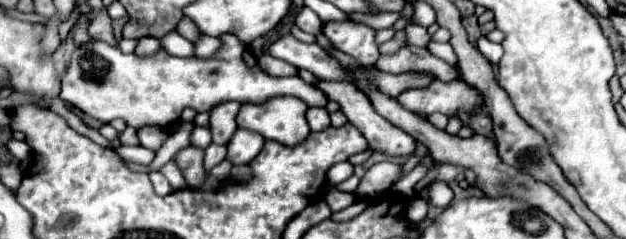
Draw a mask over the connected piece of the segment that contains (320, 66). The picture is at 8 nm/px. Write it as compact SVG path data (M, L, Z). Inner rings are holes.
M282 35L280 39L276 39L268 49L268 55L282 59L298 69L306 69L310 73L314 73L318 79L328 79L328 81L352 81L350 73L346 73L344 67L340 67L340 63L326 55L326 51L318 45L318 43L302 43L292 35Z

